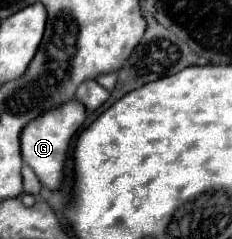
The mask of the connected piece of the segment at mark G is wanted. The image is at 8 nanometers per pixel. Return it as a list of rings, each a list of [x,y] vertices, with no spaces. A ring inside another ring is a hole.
[[[76,99],[62,103],[54,109],[44,111],[42,115],[38,115],[34,121],[30,121],[22,133],[20,133],[20,153],[22,153],[22,161],[26,165],[32,167],[32,171],[36,173],[36,177],[40,179],[42,185],[46,185],[48,189],[58,189],[62,183],[62,163],[66,159],[66,151],[70,145],[70,139],[74,137],[74,133],[82,127],[86,119],[86,109],[84,105],[80,105]]]

